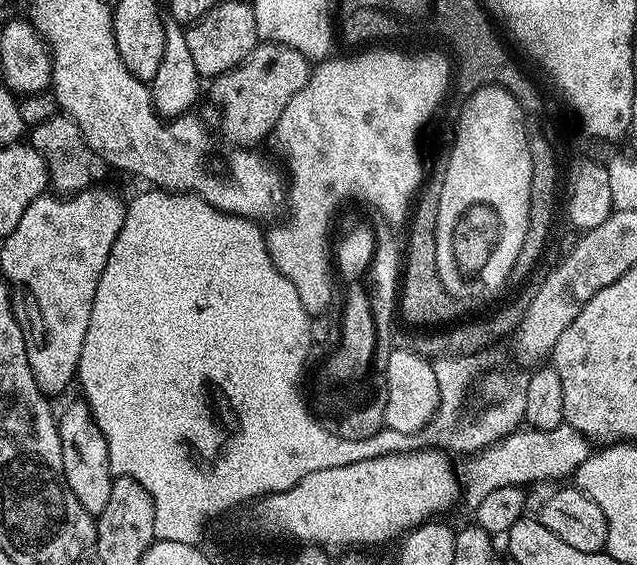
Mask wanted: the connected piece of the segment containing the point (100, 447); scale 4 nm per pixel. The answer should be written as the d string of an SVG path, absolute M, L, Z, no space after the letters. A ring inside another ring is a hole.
M77 398L74 404L67 405L65 413L60 413L57 429L63 446L63 474L67 478L67 484L71 486L79 502L83 502L83 508L96 518L111 499L111 486L115 479L109 465L107 438L103 438L89 405L81 398Z

